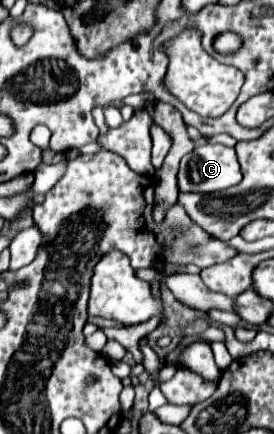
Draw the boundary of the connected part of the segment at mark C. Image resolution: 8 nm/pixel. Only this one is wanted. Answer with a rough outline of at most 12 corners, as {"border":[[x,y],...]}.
{"border":[[200,144],[180,162],[180,192],[242,180],[234,148]]}

